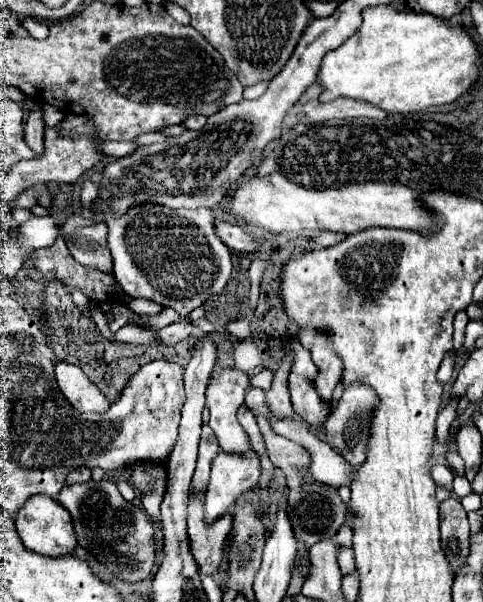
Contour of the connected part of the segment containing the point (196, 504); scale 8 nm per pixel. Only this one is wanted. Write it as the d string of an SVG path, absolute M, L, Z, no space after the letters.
M199 493L199 497L189 499L187 535L189 535L191 555L199 567L199 573L215 575L223 559L223 545L231 531L233 517L227 515L215 521L215 525L207 525L203 521L203 497L205 493Z

